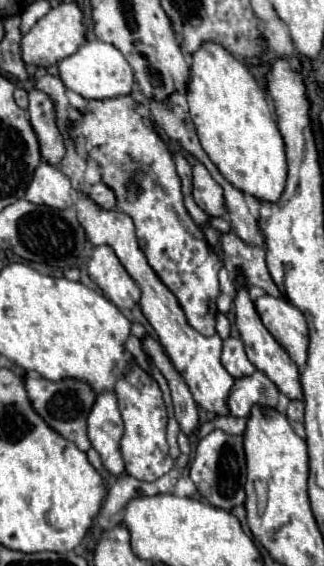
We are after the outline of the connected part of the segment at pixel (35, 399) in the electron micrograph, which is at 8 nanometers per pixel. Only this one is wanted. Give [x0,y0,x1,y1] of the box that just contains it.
[25,378,95,452]

